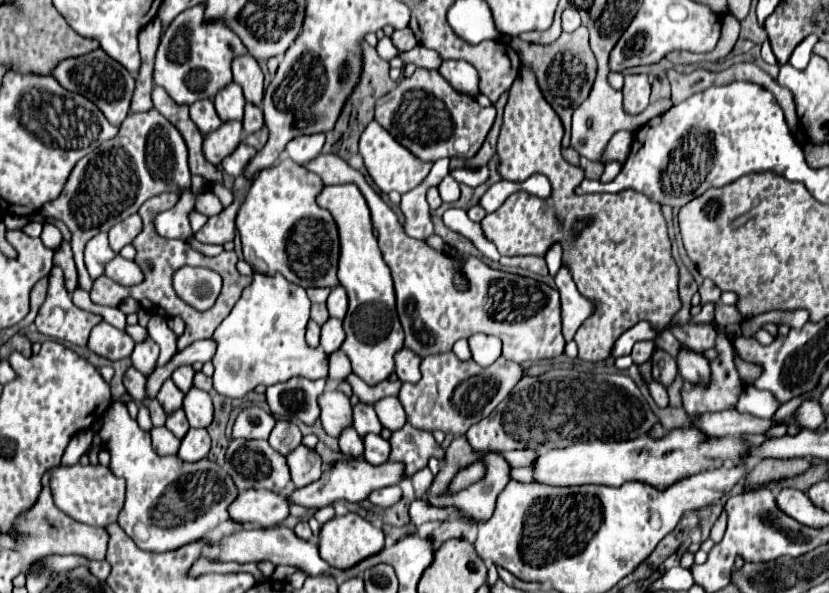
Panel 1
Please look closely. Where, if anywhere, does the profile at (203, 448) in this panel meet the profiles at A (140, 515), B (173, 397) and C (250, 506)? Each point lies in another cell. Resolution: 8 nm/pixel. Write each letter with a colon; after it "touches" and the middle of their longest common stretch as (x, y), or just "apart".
A: touches (189, 461)
B: apart
C: apart

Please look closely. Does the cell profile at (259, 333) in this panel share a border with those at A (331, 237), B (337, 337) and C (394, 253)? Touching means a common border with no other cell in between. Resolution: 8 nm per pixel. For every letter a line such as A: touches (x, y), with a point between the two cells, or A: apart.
A: touches (283, 276)
B: touches (323, 350)
C: apart

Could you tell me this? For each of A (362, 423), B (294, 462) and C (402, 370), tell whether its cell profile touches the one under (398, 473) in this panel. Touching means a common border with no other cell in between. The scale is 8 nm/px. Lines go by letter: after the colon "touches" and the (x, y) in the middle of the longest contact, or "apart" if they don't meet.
A: apart
B: touches (314, 480)
C: apart

